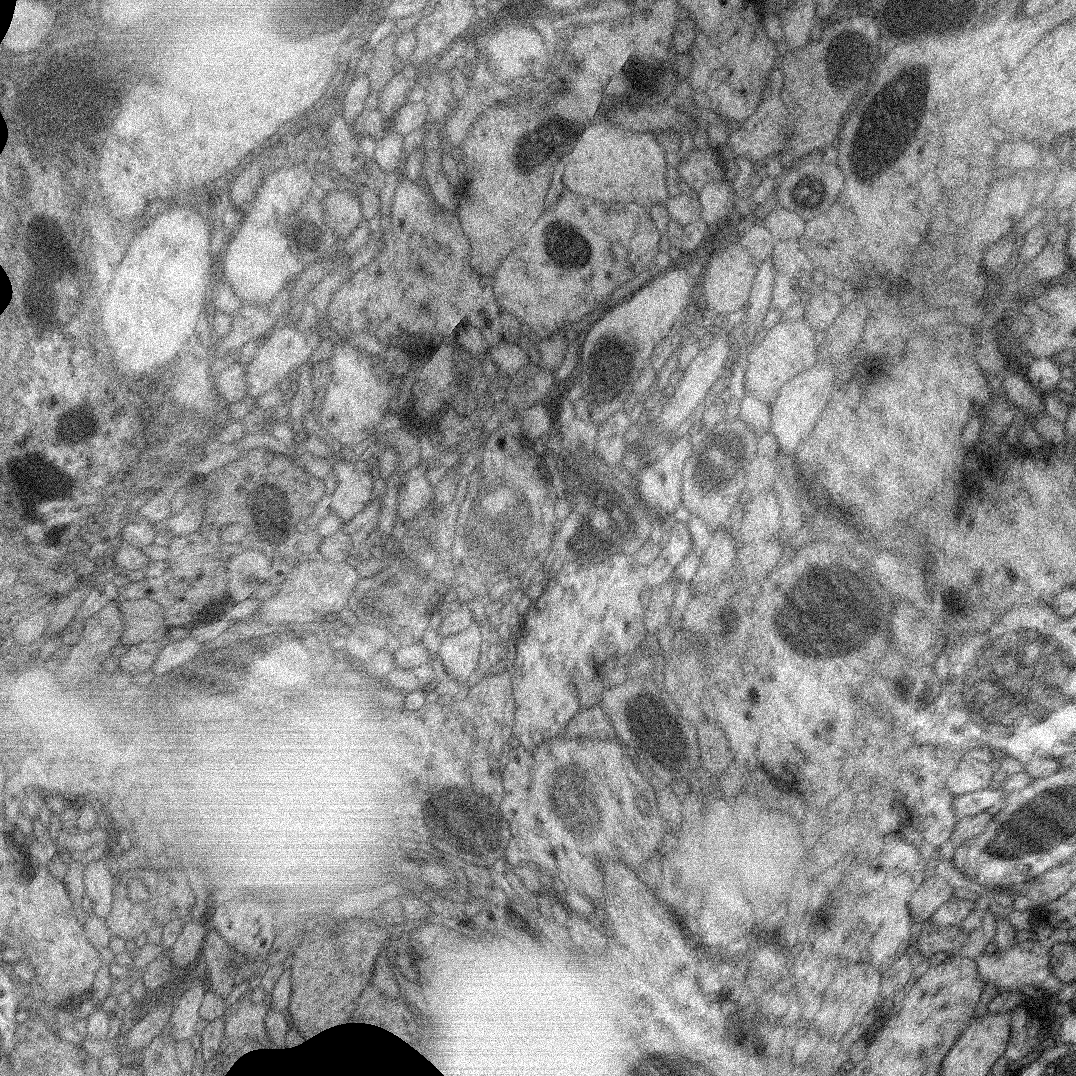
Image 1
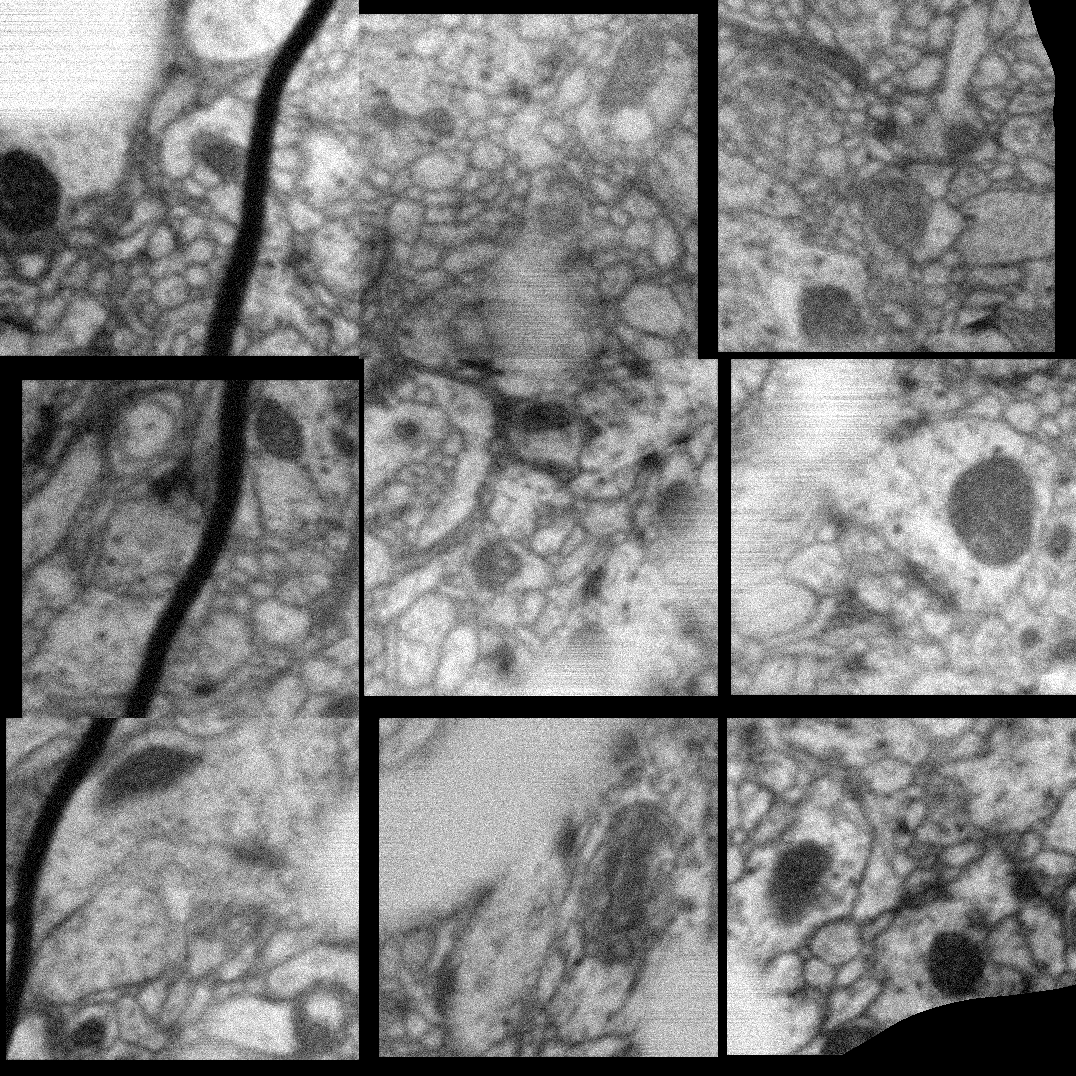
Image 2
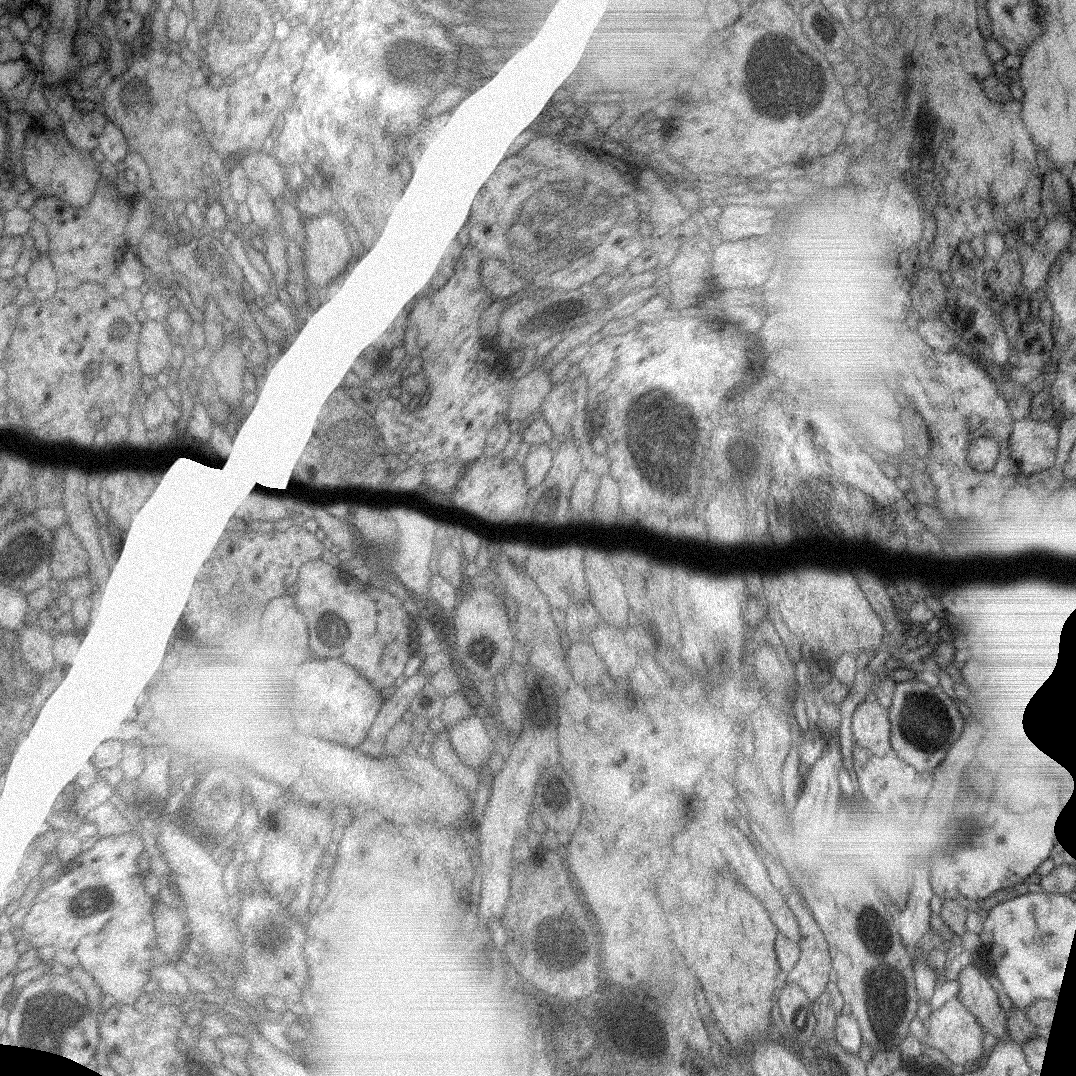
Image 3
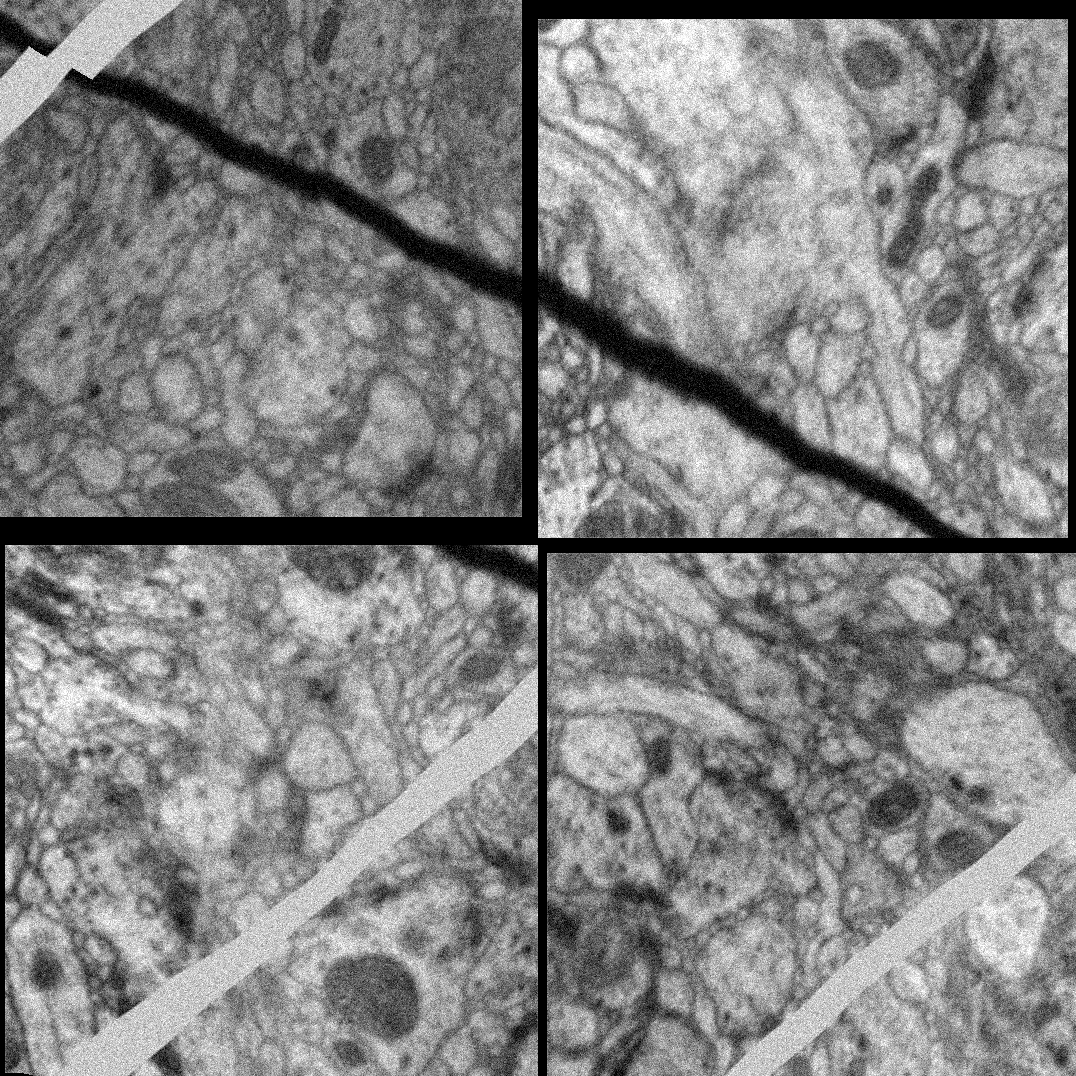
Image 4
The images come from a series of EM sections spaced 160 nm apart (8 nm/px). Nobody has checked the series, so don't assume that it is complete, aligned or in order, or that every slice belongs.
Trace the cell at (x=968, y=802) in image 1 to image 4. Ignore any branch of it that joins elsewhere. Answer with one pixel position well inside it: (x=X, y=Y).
(x=151, y=664)

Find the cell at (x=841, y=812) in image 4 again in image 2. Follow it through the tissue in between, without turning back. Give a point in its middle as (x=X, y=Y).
(x=230, y=201)

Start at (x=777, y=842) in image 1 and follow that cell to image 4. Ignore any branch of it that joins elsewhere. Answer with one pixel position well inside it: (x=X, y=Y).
(x=318, y=757)

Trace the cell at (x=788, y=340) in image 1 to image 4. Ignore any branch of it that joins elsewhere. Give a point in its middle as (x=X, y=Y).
(x=860, y=429)

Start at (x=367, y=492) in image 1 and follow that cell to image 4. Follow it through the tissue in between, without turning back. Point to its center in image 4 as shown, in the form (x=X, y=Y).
(x=293, y=58)

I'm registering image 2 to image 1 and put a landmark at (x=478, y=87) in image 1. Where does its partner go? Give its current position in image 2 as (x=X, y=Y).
(x=175, y=386)

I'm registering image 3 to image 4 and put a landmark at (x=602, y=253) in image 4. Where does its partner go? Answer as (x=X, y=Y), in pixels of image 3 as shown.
(x=796, y=799)

